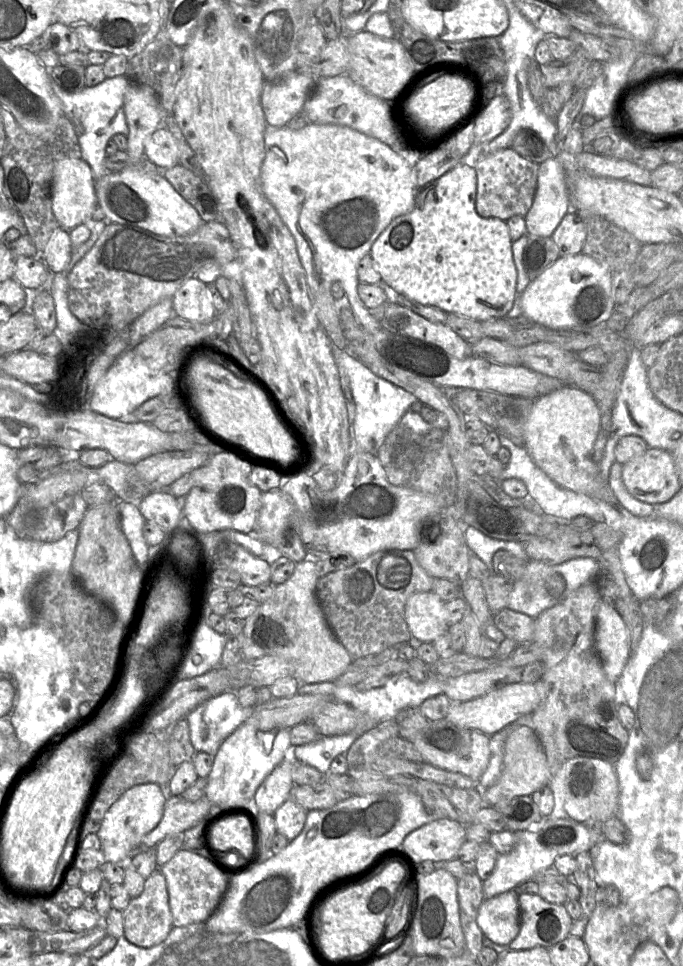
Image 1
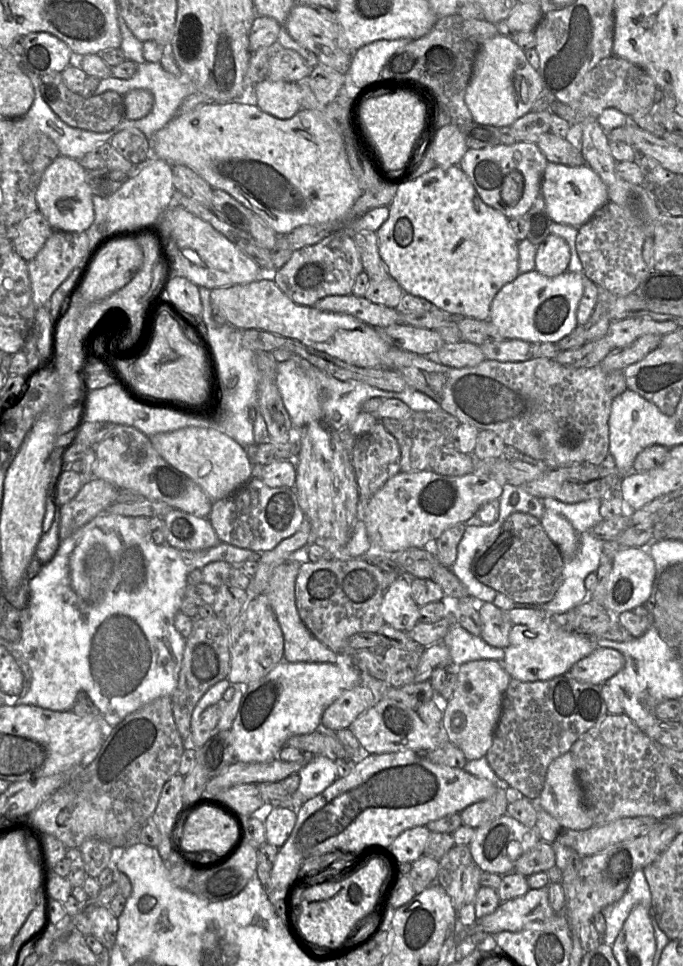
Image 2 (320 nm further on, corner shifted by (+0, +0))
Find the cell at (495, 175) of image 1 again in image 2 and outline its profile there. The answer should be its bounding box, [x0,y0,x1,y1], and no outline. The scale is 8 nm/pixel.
[459,143,548,219]

